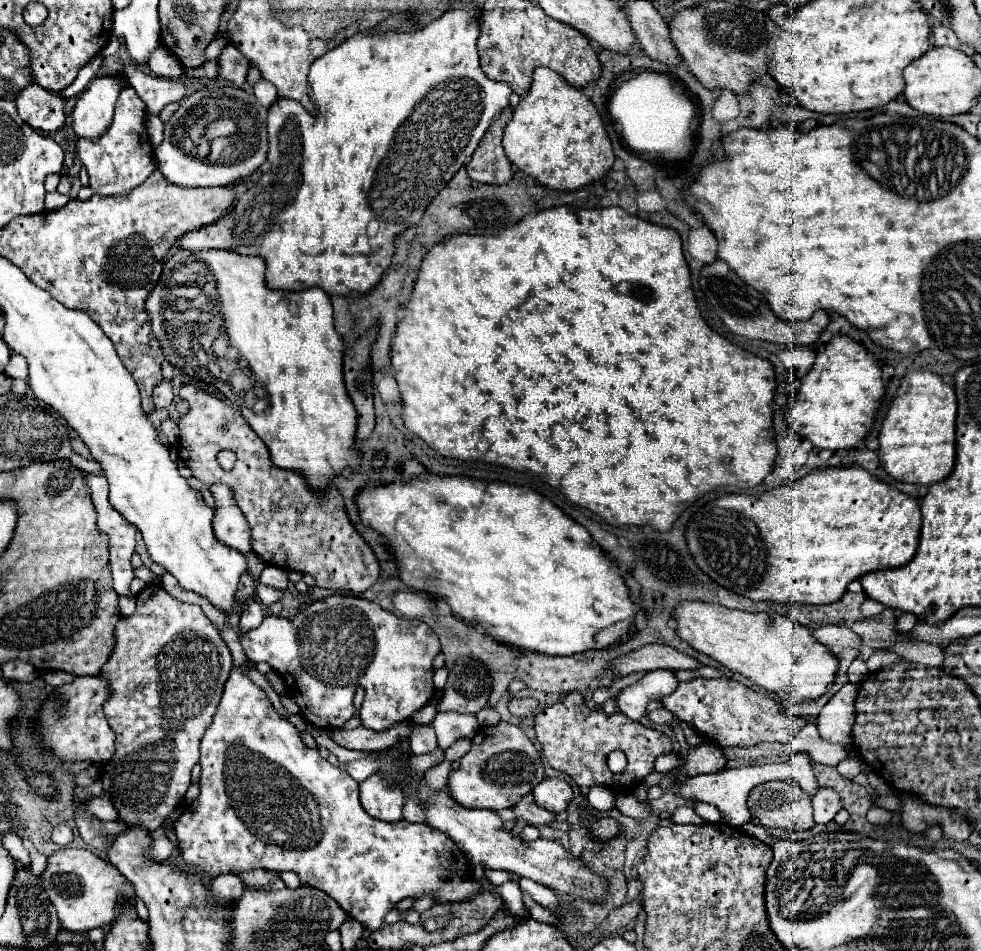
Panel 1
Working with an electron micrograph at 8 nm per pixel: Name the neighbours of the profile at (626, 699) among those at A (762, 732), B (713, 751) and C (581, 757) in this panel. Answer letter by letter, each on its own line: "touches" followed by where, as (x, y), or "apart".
A: touches (671, 693)
B: apart
C: touches (629, 717)

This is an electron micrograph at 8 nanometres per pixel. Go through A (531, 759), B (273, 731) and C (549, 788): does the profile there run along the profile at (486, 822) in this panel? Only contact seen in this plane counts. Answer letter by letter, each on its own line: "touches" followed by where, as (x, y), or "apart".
A: touches (467, 807)
B: touches (450, 839)
C: apart

